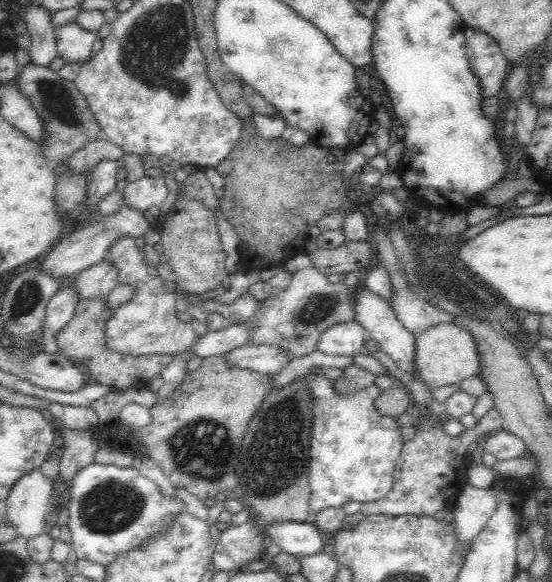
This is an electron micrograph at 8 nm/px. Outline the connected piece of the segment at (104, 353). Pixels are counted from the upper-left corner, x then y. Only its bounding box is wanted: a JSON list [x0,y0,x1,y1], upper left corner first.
[55,298,173,390]

